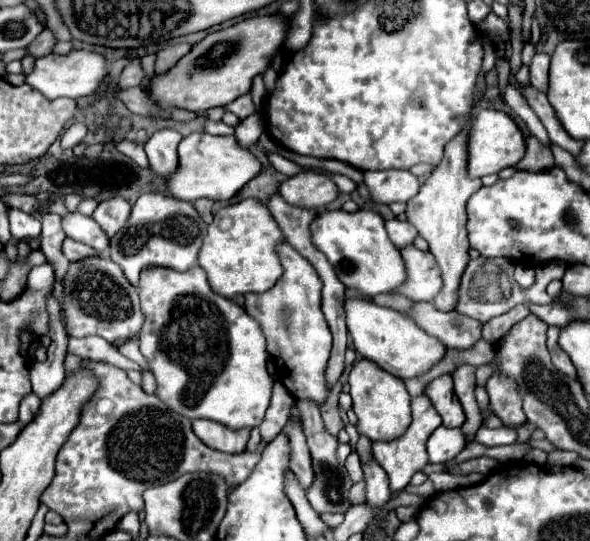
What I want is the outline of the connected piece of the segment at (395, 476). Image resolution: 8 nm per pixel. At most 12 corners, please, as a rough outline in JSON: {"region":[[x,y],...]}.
{"region":[[428,396],[411,399],[412,422],[374,458],[400,492],[428,464],[426,440],[442,424]]}

